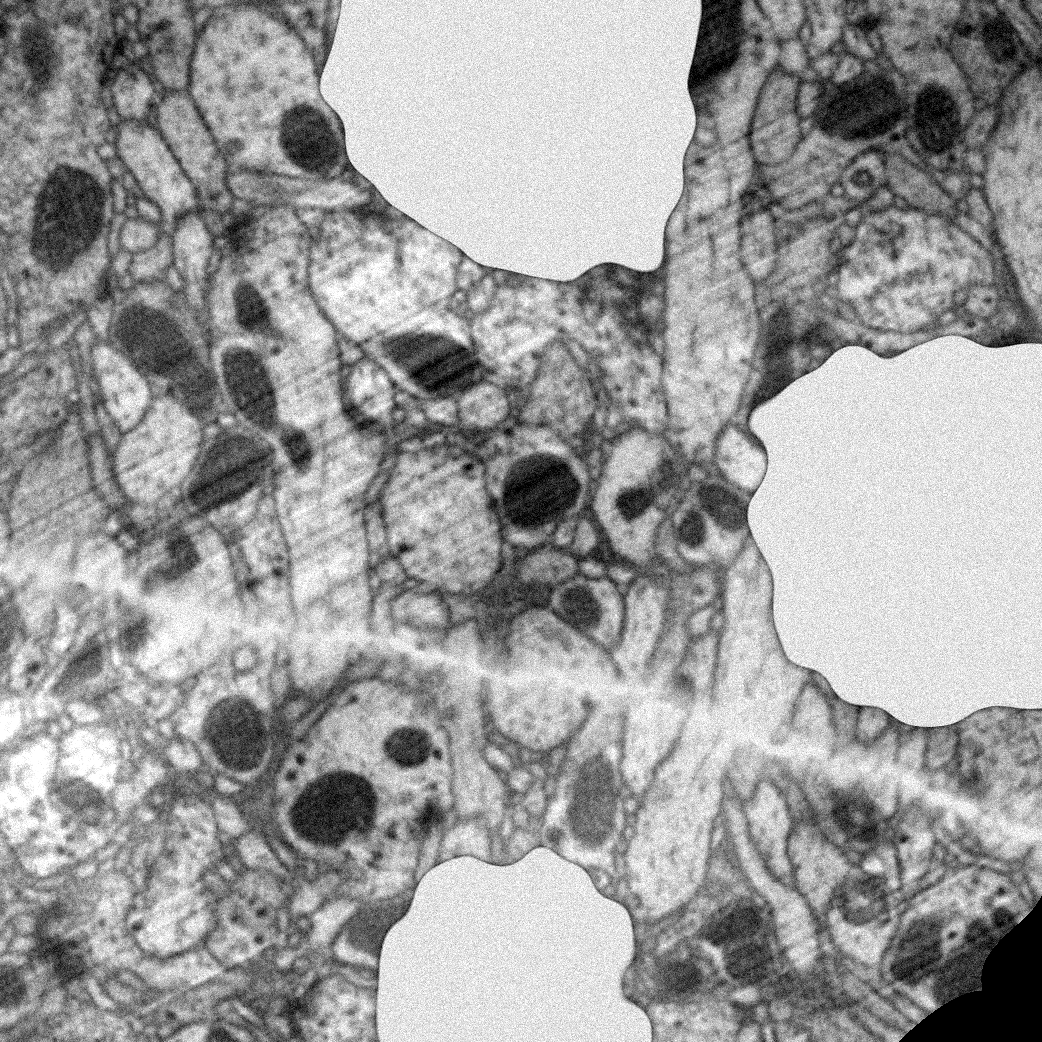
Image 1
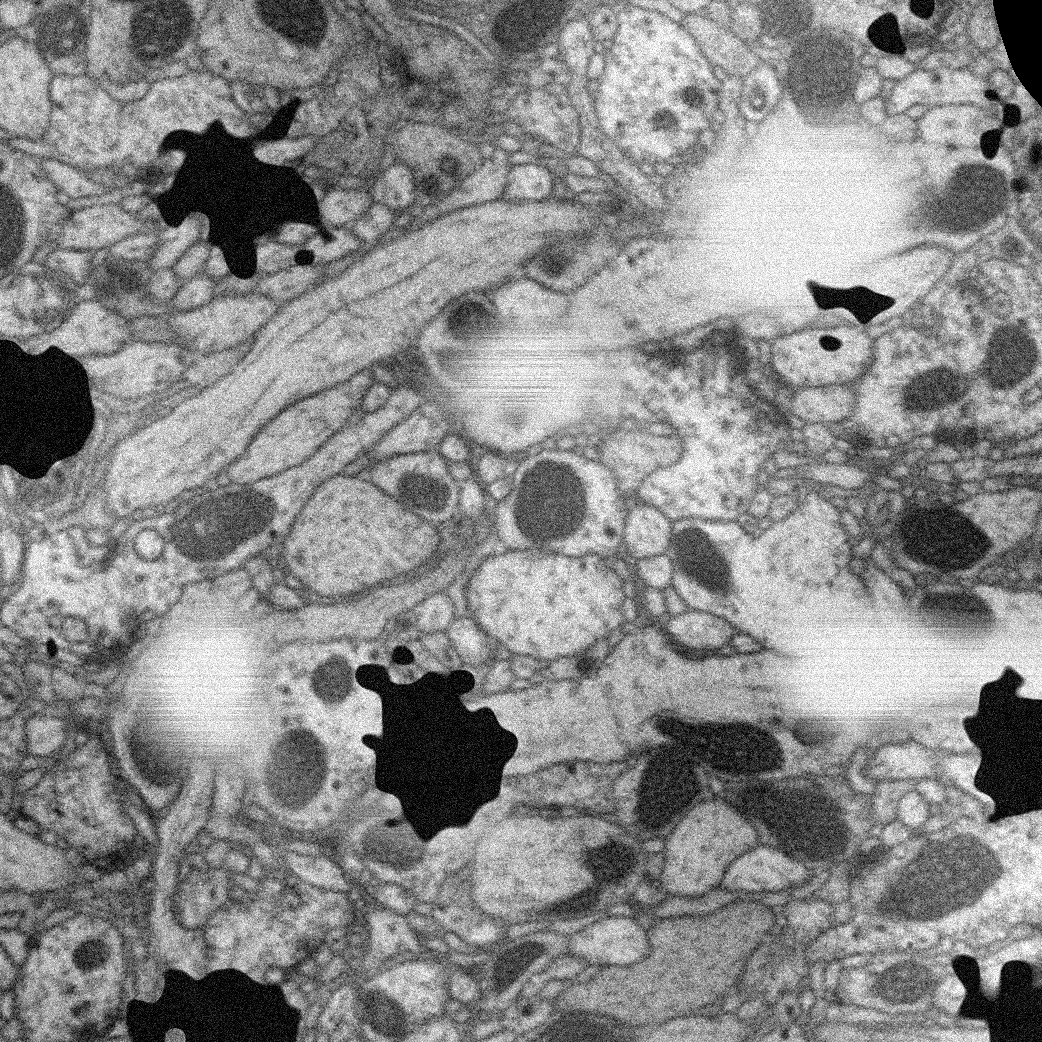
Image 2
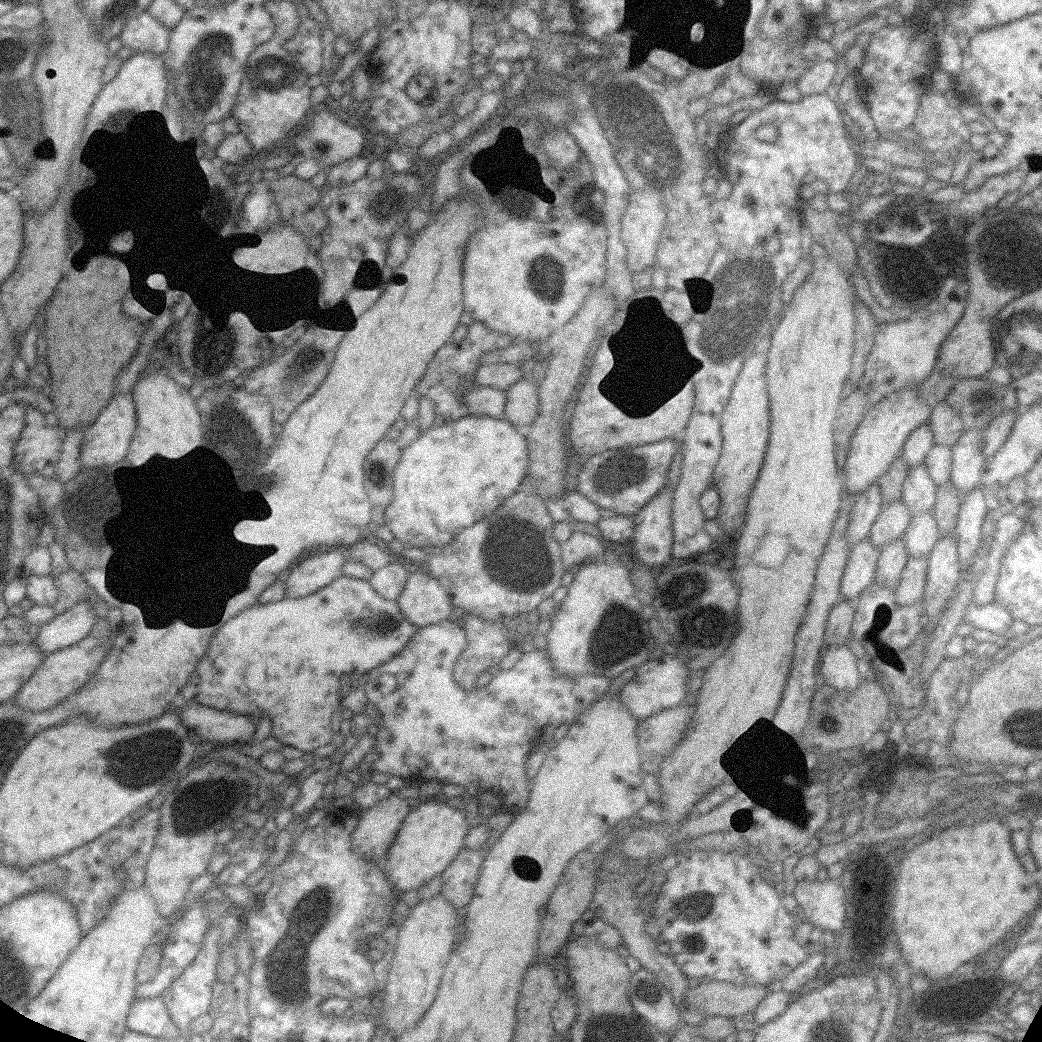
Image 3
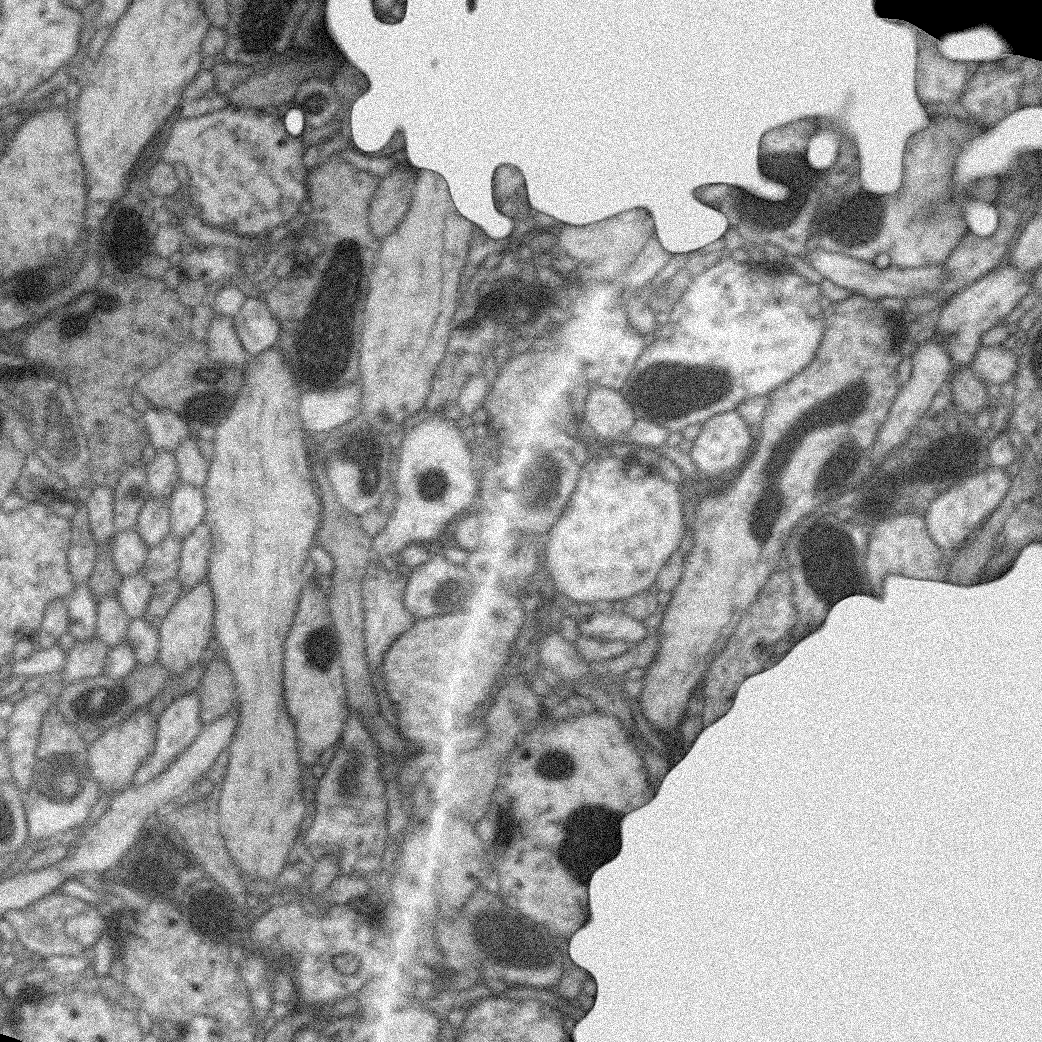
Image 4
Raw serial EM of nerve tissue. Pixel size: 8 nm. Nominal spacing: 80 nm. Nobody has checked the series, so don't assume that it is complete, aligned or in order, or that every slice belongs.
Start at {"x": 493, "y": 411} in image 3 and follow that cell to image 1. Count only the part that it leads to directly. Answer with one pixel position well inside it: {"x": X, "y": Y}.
{"x": 430, "y": 611}

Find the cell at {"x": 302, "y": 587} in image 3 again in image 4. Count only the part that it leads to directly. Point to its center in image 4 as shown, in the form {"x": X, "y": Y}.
{"x": 724, "y": 442}

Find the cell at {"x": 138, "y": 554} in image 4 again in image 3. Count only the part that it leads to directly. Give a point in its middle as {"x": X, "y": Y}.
{"x": 920, "y": 536}

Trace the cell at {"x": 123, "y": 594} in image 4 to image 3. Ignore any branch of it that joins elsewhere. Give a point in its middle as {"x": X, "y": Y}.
{"x": 919, "y": 491}

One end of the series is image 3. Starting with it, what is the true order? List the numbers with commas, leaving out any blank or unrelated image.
3, 2, 1, 4

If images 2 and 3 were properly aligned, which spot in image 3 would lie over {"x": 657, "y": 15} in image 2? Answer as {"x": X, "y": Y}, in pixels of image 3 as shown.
{"x": 777, "y": 977}

